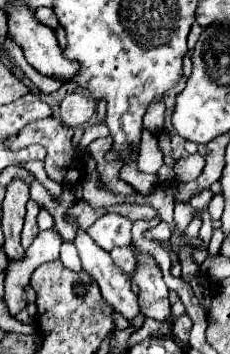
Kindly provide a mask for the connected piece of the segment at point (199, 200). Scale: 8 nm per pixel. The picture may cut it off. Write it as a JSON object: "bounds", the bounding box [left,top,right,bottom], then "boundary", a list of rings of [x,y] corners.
{"bounds":[191,191,213,214],"boundary":[[[203,191],[201,195],[195,195],[195,197],[191,199],[191,205],[193,205],[196,214],[200,214],[200,211],[203,209],[207,209],[207,205],[209,205],[211,199],[213,199],[213,193],[211,193],[211,191]]]}

